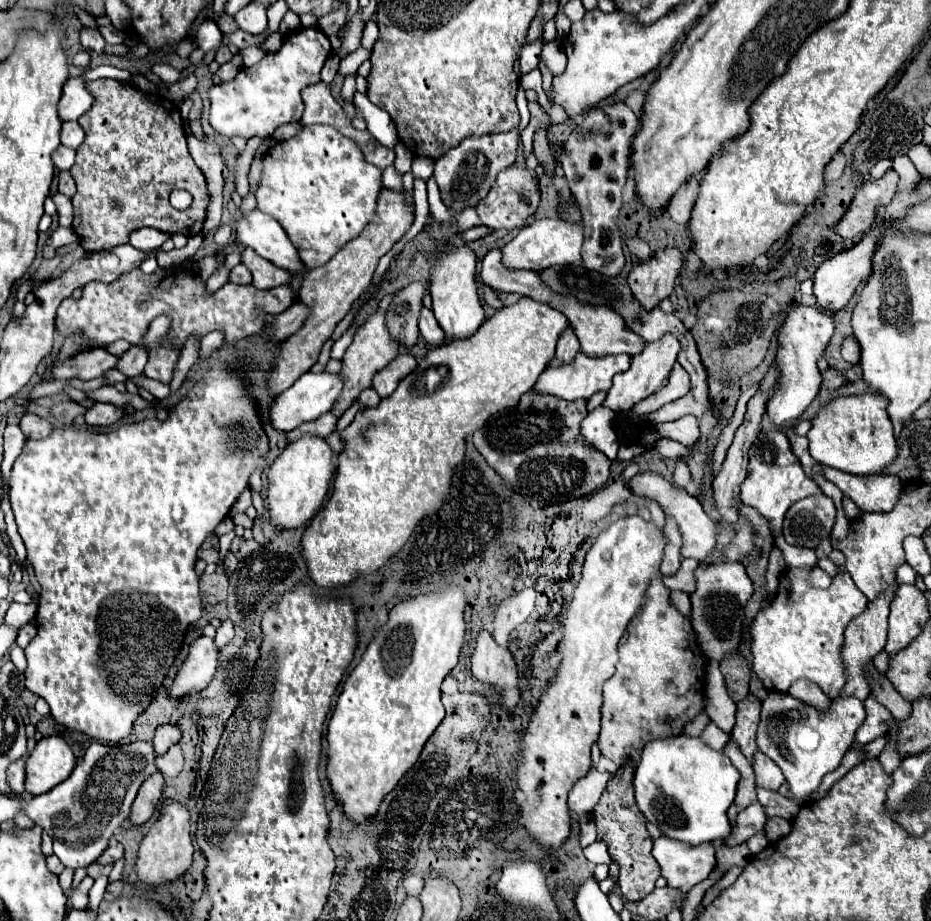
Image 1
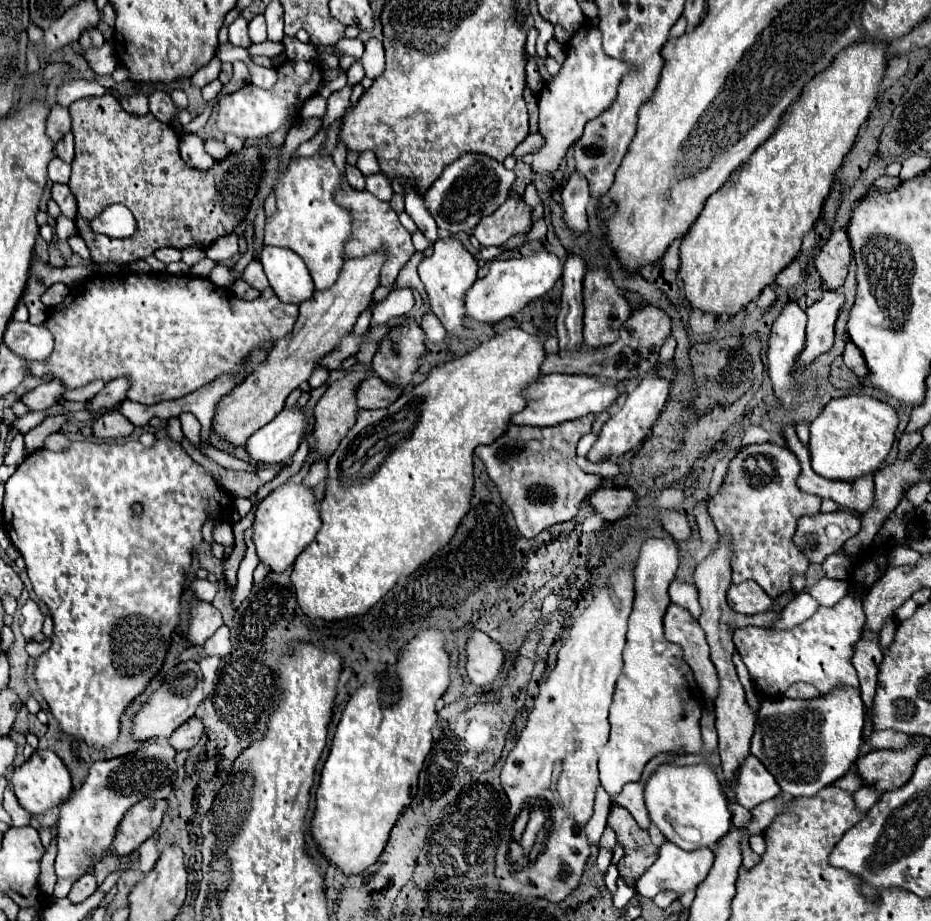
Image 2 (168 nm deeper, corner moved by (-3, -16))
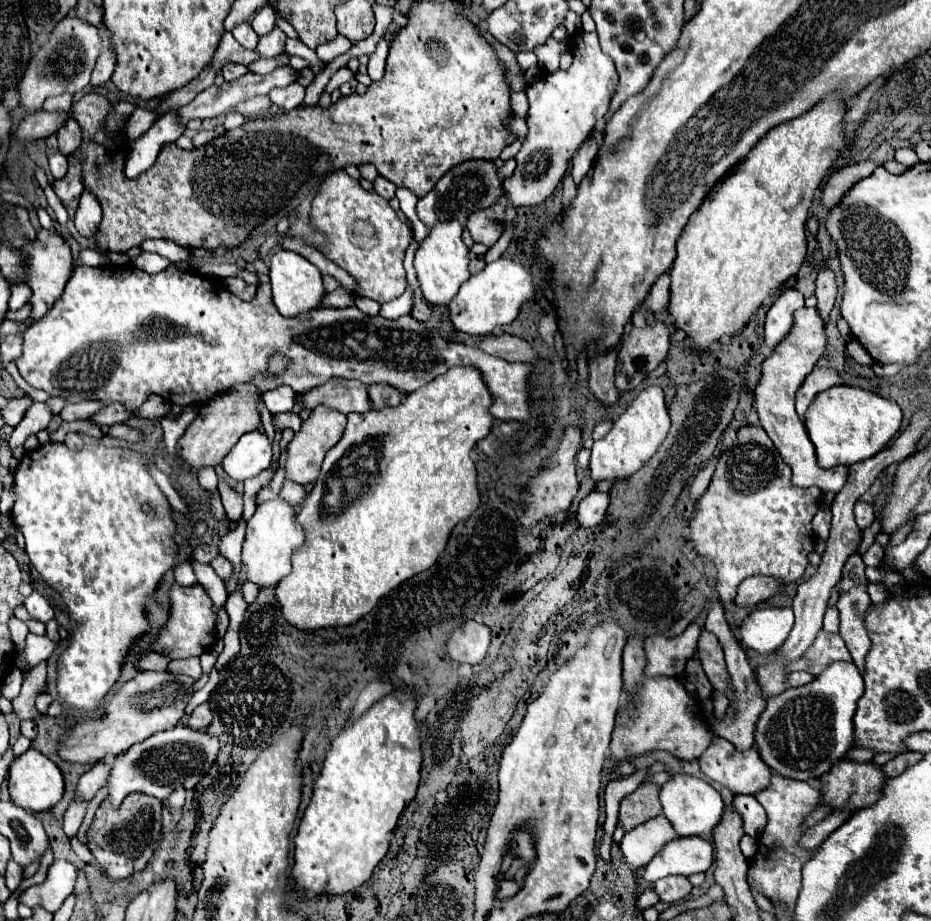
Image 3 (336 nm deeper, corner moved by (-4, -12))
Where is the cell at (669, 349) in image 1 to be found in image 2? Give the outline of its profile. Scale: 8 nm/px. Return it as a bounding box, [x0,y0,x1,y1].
[589,376,671,462]

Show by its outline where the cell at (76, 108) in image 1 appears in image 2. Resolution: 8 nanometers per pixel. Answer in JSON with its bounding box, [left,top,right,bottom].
[47,106,71,142]

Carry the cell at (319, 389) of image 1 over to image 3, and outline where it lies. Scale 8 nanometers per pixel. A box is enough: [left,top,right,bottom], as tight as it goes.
[220,430,272,482]

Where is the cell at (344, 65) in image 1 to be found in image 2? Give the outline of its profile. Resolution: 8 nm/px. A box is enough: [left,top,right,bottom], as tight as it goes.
[322,84,353,128]

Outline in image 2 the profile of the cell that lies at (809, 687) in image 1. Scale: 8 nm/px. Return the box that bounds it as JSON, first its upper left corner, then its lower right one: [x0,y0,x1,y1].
[785,682,819,700]

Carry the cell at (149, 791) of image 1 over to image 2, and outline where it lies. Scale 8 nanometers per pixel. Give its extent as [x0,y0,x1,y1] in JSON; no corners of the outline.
[111,800,165,856]

